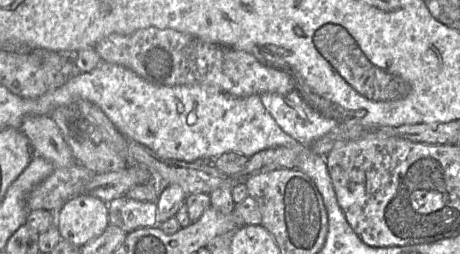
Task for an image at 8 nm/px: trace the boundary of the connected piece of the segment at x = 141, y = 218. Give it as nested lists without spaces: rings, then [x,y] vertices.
[[[125,195],[108,203],[108,213],[109,223],[126,233],[157,225],[156,201],[137,201]]]

